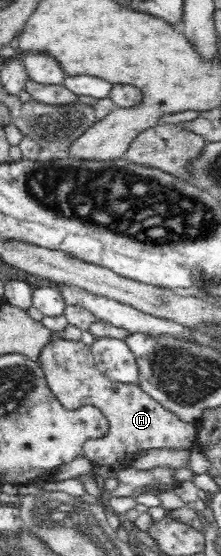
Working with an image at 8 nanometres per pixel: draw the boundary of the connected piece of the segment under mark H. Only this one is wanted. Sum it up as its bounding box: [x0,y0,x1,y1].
[38,334,197,470]

